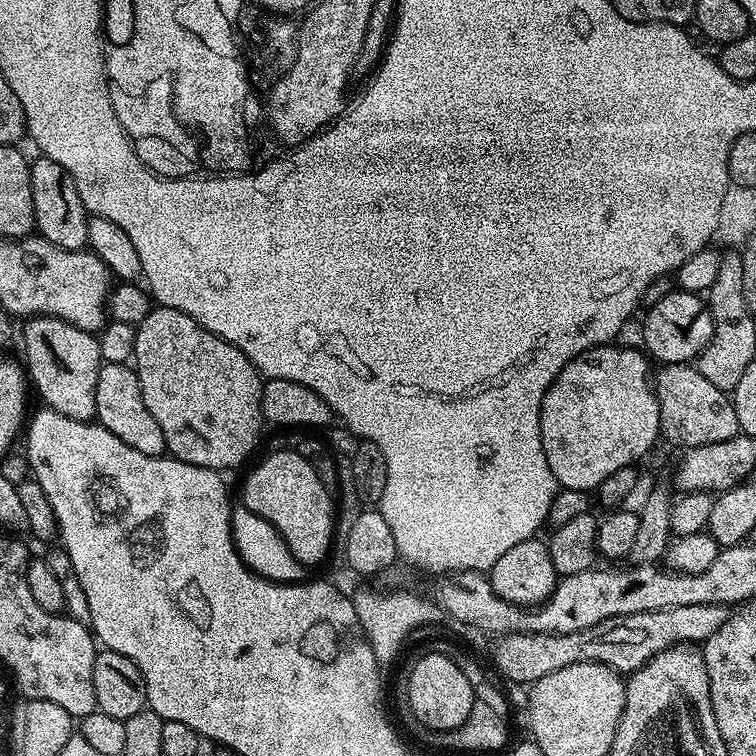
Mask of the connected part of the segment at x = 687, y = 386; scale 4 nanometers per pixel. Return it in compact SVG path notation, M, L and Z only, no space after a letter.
M686 363L666 364L657 369L657 372L656 369L654 372L654 387L660 403L660 434L665 441L668 439L672 444L684 444L685 449L690 449L714 442L726 442L738 435L740 432L738 414L732 405L731 395L718 386L714 386L714 382L702 378L699 367Z

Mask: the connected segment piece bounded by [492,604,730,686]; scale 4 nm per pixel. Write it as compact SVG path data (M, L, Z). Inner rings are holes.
M707 604L706 606L674 606L666 610L654 610L642 614L626 614L615 616L606 622L598 622L598 626L590 626L586 630L574 630L574 634L542 634L541 632L511 632L499 637L492 648L492 660L496 668L508 680L516 684L531 686L537 680L546 678L546 674L554 674L554 670L562 670L562 666L574 666L578 662L594 662L610 666L615 672L631 674L637 672L643 664L648 664L654 654L662 654L675 644L691 644L703 642L726 622L730 615L729 609L722 604Z

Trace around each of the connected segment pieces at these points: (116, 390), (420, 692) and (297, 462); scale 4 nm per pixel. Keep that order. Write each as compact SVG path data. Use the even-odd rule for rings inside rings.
M101 363L98 374L98 386L94 390L96 403L96 420L110 434L122 438L126 446L138 450L147 456L163 456L166 452L166 438L162 438L162 426L154 422L154 414L146 410L146 402L142 402L142 390L136 377L136 369L131 363Z
M441 652L427 653L425 657L415 658L410 670L409 702L412 715L434 731L454 730L470 718L470 710L476 704L476 695L460 667L449 656Z
M296 450L270 453L244 480L242 504L270 522L274 530L285 539L294 558L307 566L322 563L332 548L332 500L333 497L326 490L314 466L310 466L310 462Z

